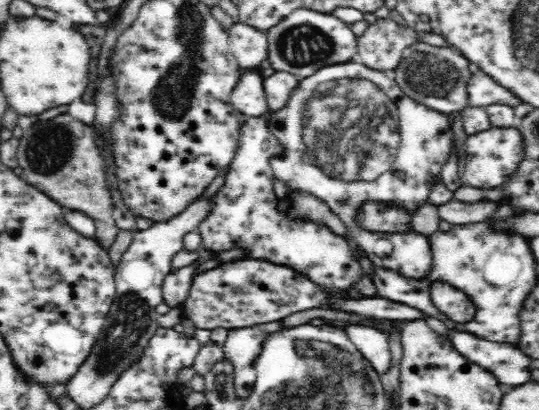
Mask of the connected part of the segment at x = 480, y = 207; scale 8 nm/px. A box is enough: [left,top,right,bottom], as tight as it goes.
[438,200,498,224]

